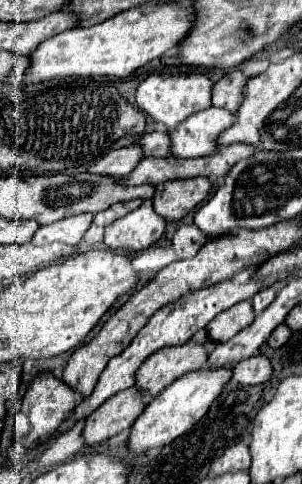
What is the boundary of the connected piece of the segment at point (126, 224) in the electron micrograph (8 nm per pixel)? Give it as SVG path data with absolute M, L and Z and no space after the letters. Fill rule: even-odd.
M144 200L138 210L106 226L104 244L110 250L140 252L158 242L160 236L164 234L164 228L166 220L154 212L150 200Z

